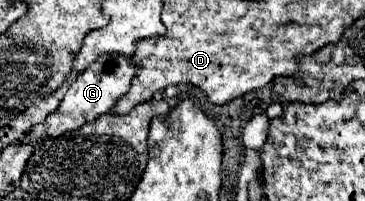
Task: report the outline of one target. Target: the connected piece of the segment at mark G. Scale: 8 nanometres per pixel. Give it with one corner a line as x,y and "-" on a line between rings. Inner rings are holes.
116,54
100,56
80,76
76,76
70,82
70,88
68,88
66,96
62,98
60,108
56,112
52,112
52,116
48,116
48,120
44,120
36,128
32,128
20,142
28,144
34,140
42,140
42,138
56,138
64,132
84,126
86,122
96,120
100,114
108,114
116,106
118,98
128,92
134,74
136,74
136,66
132,64
130,56
116,56

